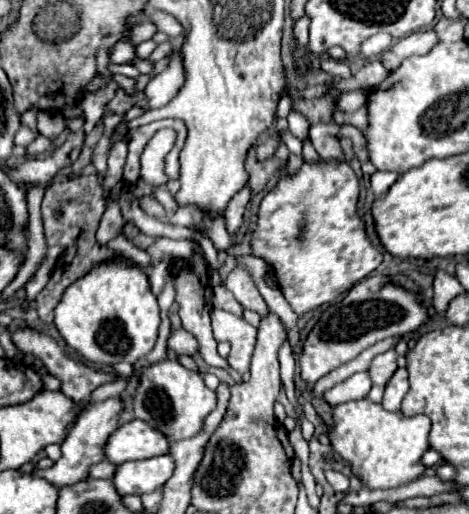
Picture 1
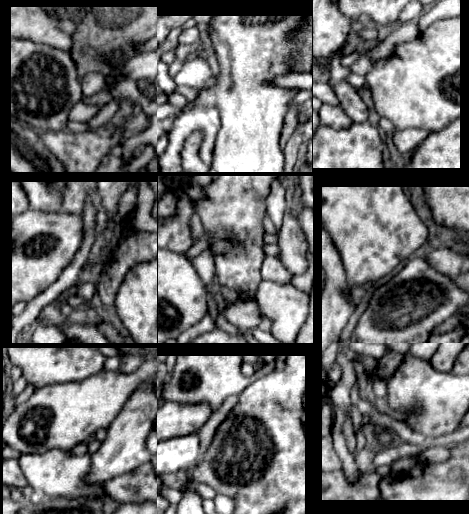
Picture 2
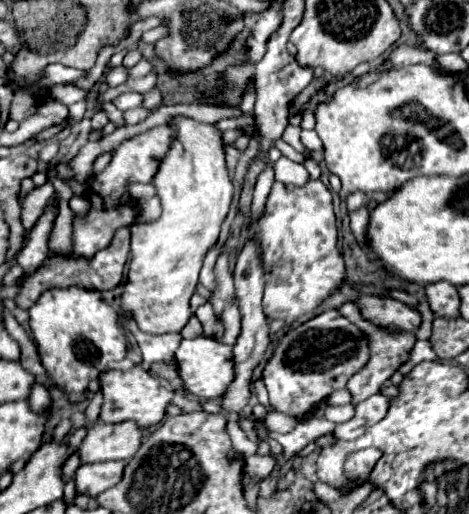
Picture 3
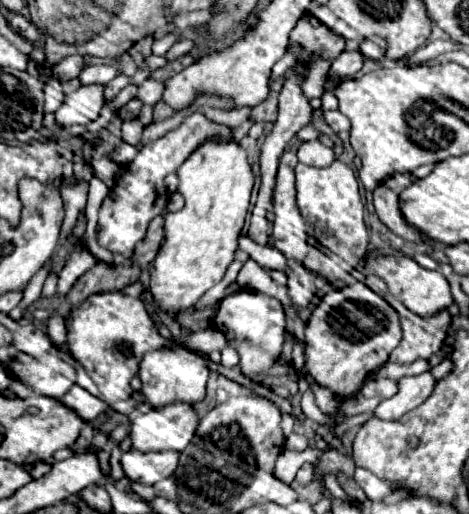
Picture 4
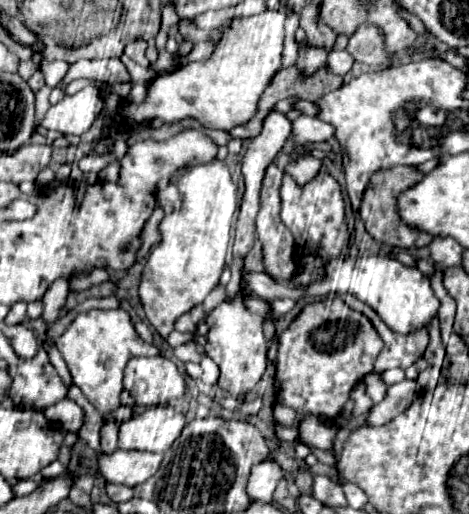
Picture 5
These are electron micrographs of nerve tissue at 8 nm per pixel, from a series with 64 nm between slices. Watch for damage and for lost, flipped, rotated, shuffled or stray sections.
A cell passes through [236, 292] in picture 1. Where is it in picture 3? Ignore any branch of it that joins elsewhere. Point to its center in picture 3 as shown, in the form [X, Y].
[223, 296]

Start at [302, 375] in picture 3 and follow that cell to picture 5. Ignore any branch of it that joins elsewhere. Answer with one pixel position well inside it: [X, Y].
[329, 349]

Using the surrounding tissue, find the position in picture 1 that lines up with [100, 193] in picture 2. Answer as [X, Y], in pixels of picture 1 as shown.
[50, 218]

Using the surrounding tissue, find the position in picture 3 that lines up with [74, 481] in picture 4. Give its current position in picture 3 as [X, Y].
[31, 497]

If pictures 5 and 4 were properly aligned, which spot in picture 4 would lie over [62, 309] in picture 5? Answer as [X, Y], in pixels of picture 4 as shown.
[72, 299]

